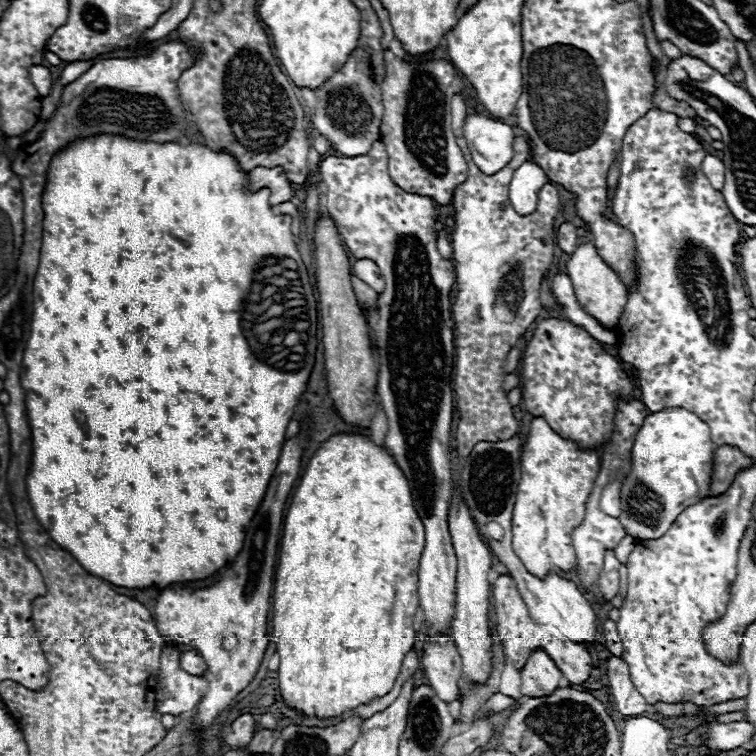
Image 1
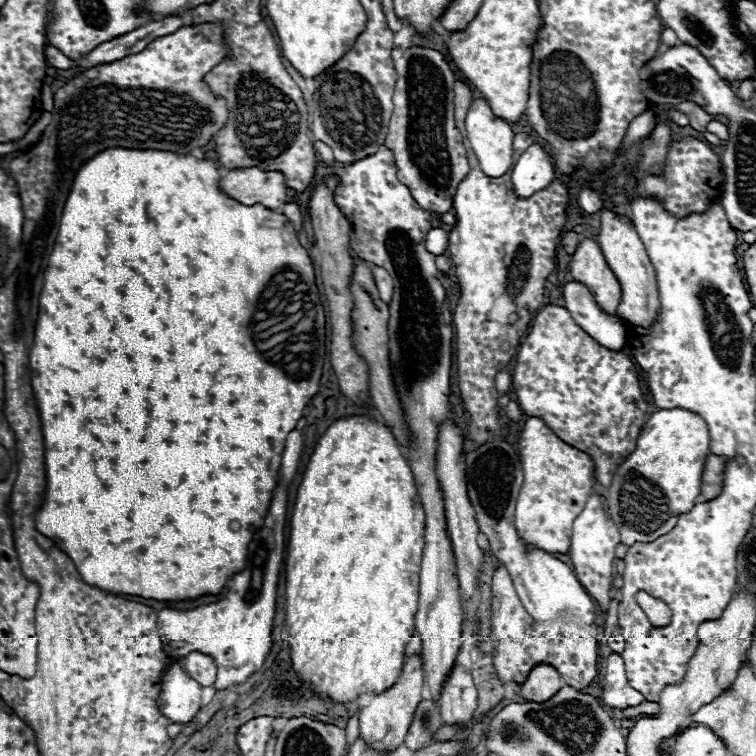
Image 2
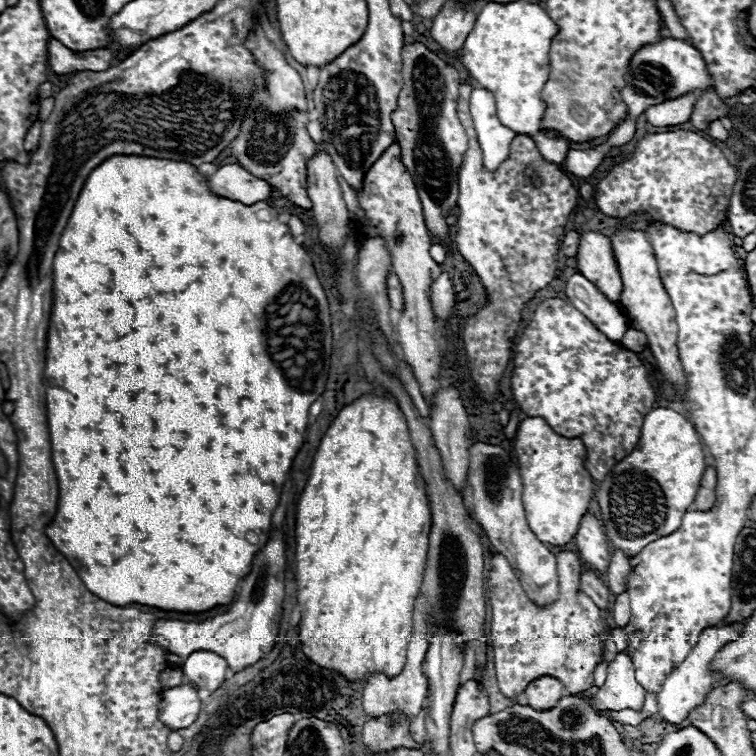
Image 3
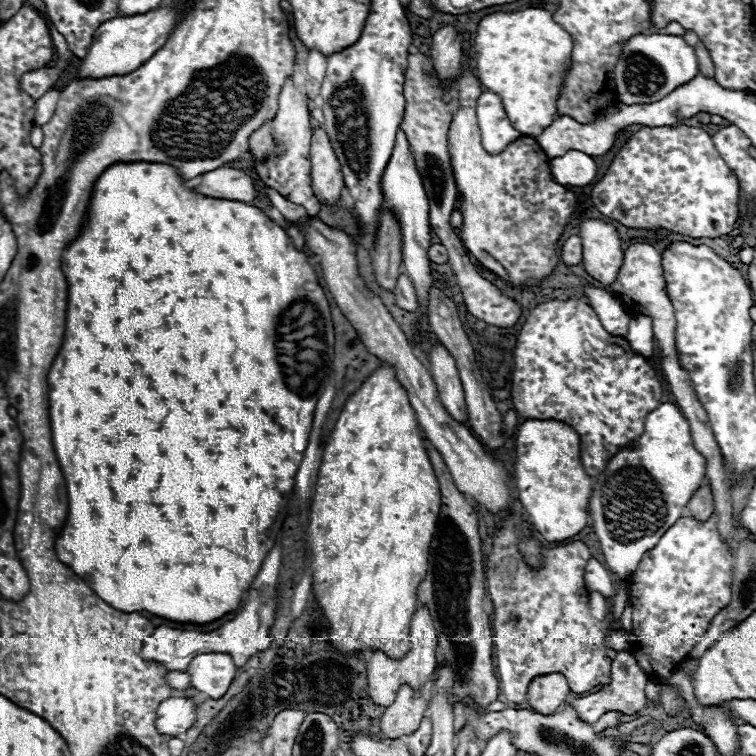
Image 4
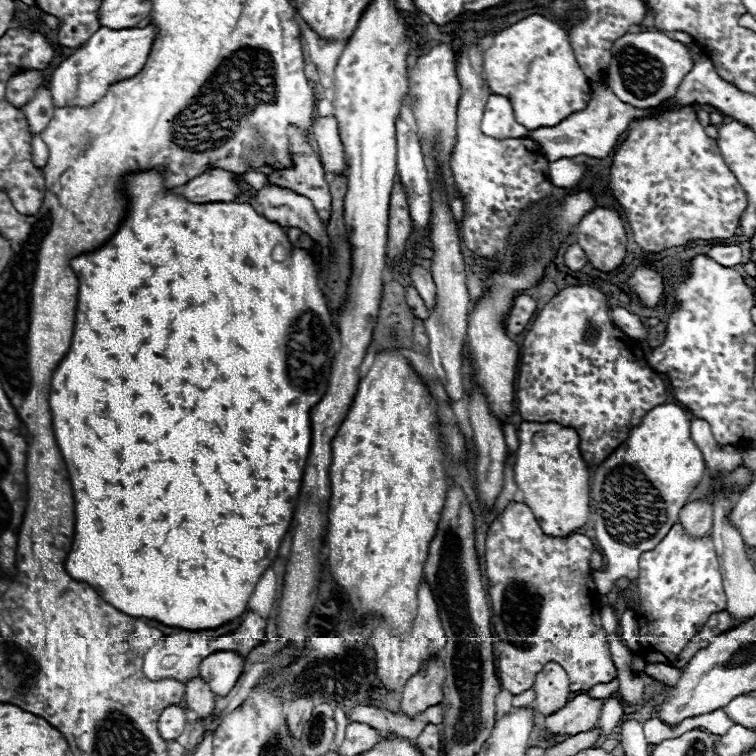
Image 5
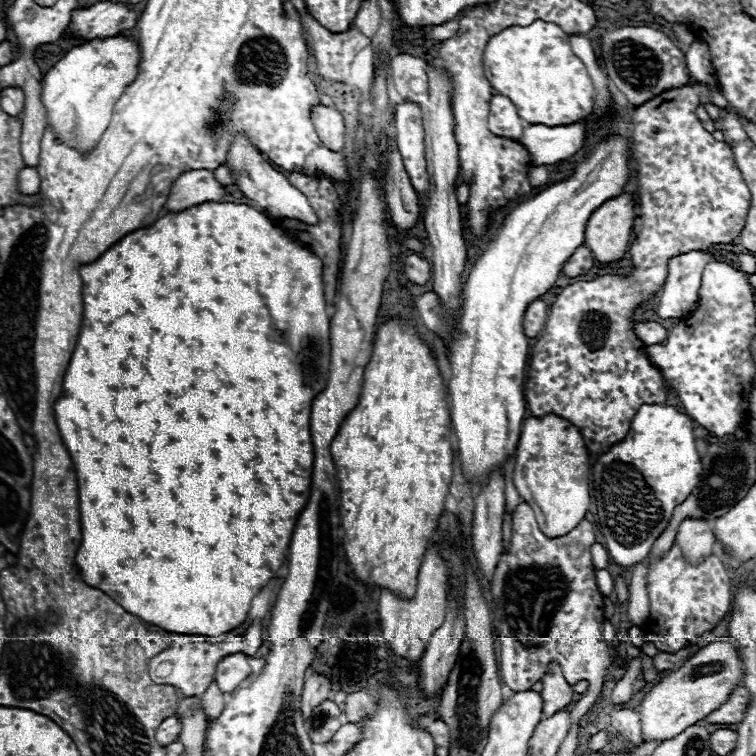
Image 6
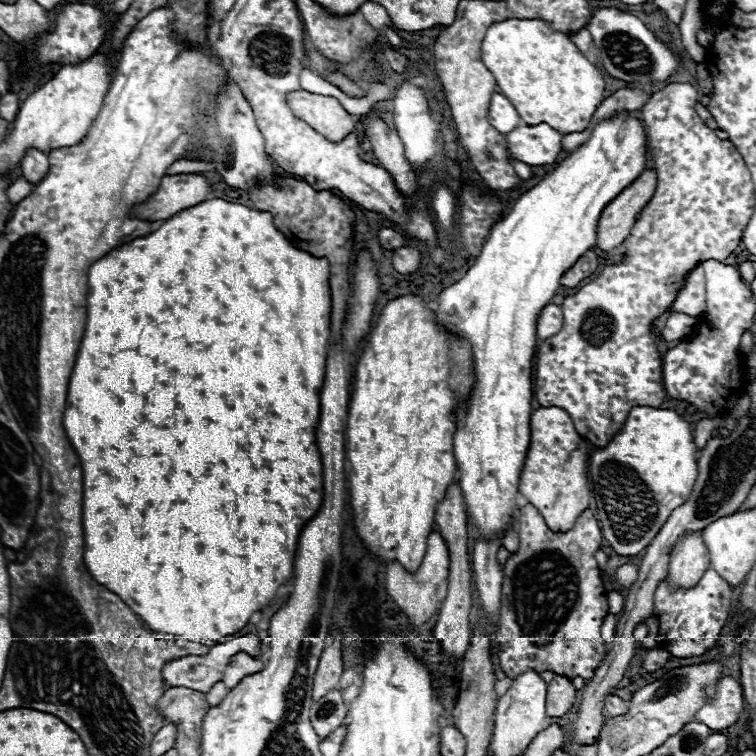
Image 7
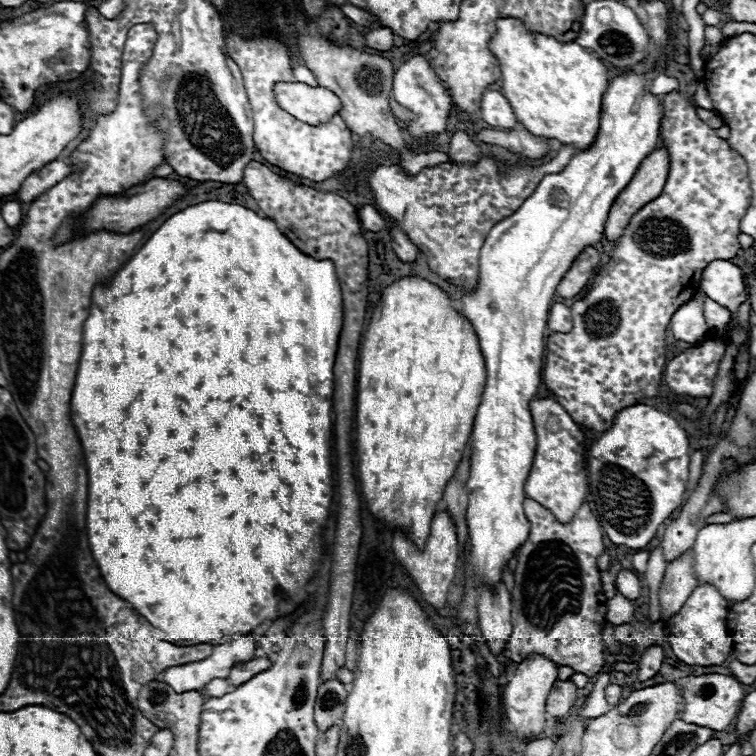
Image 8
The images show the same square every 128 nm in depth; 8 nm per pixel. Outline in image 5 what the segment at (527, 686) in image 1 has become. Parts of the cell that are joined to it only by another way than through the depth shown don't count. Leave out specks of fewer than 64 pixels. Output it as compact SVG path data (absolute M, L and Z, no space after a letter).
M548 662L544 670L536 676L532 686L536 698L534 698L534 710L540 714L556 712L564 708L564 704L570 700L570 688L568 688L568 676L562 666Z

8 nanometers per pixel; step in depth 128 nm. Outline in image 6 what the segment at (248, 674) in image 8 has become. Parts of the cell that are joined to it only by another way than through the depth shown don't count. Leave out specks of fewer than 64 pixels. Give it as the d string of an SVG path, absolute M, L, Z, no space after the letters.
M242 652L230 654L230 656L224 656L216 664L214 682L218 684L218 688L222 692L232 692L250 672L252 672L252 668L248 664L248 656L246 654L242 654Z

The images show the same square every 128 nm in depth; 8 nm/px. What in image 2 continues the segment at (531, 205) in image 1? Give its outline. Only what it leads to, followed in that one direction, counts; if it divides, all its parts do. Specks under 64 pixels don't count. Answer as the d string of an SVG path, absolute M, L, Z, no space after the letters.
M532 144L512 166L512 186L516 188L516 196L520 198L530 198L534 192L544 190L552 180L552 158L538 144Z

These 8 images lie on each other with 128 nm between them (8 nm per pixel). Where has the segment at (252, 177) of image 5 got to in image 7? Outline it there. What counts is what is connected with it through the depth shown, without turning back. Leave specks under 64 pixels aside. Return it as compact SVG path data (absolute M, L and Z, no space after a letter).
M178 160L170 166L168 174L198 174L198 172L216 172L216 166L214 164L208 164L208 162L192 162L192 160Z

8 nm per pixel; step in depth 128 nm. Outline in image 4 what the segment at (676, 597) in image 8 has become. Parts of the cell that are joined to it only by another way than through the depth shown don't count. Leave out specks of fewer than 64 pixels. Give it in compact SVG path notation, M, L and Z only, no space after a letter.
M702 484L698 492L692 496L692 500L686 504L688 516L694 516L698 520L706 520L714 512L714 496L710 484Z

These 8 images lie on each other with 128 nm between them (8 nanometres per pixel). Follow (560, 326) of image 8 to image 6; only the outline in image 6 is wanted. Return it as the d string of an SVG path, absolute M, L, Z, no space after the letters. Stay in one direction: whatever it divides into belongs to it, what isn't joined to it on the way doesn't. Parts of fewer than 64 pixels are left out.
M534 300L528 304L526 312L524 312L524 334L534 338L542 332L544 324L546 324L546 316L548 316L548 306L542 300Z

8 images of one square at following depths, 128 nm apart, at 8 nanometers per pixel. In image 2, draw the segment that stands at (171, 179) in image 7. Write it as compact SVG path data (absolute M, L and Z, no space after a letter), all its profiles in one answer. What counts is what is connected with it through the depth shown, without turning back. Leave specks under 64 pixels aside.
M260 168L224 172L220 188L234 200L252 206L262 204L278 210L286 204L286 182L282 172L264 172Z

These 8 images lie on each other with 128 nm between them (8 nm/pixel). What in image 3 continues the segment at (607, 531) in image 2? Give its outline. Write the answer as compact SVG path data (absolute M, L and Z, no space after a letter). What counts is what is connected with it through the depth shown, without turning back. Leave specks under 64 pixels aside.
M590 508L580 518L574 542L576 542L576 552L584 568L594 570L596 574L604 576L608 568L608 560L610 560L610 544L604 534L602 520L598 520Z

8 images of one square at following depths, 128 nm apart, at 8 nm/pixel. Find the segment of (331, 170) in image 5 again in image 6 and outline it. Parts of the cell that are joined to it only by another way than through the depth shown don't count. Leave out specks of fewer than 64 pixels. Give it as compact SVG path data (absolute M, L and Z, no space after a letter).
M318 104L312 110L312 122L316 128L316 134L320 136L322 144L332 150L332 152L340 152L344 148L344 118L336 108L326 108L322 104Z

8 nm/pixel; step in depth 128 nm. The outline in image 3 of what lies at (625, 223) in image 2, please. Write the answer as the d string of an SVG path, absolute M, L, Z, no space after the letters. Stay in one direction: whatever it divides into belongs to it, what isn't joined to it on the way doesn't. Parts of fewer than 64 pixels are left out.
M618 226L616 234L610 236L610 244L612 244L614 260L618 264L620 278L624 284L618 304L620 304L622 312L626 314L628 324L646 334L648 346L652 350L662 374L666 376L666 380L684 388L686 378L682 374L680 360L678 360L678 348L676 348L678 326L674 320L674 308L672 308L670 298L662 286L656 258L654 258L654 252L652 252L652 246L650 246L646 234L640 230L632 230L630 226Z

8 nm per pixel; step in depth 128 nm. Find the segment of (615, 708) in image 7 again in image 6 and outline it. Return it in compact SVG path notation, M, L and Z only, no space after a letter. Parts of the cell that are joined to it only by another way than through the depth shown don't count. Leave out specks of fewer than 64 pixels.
M616 708L610 712L610 720L614 730L624 736L632 748L640 748L644 742L641 732L641 723L638 714L628 708Z

